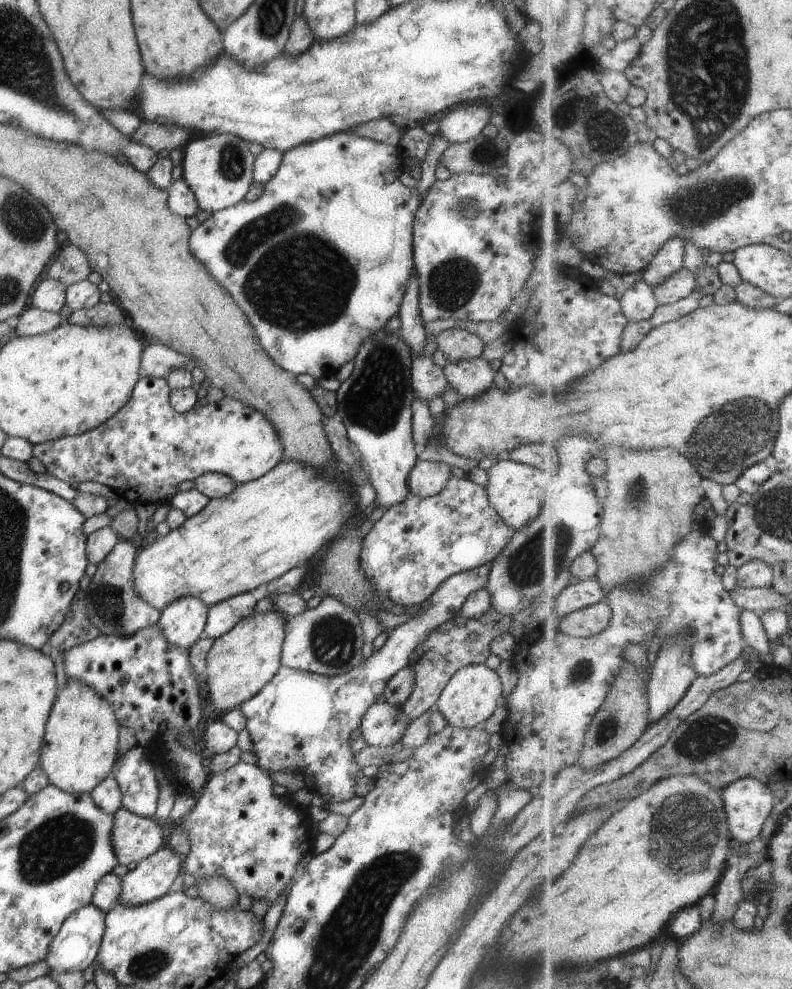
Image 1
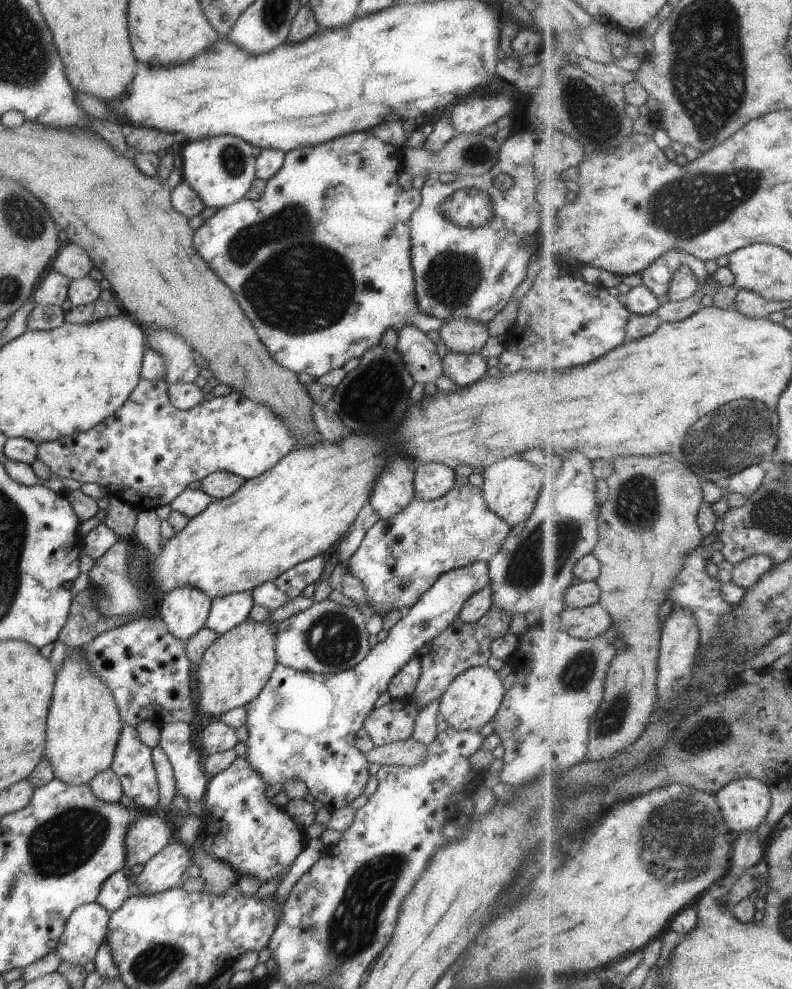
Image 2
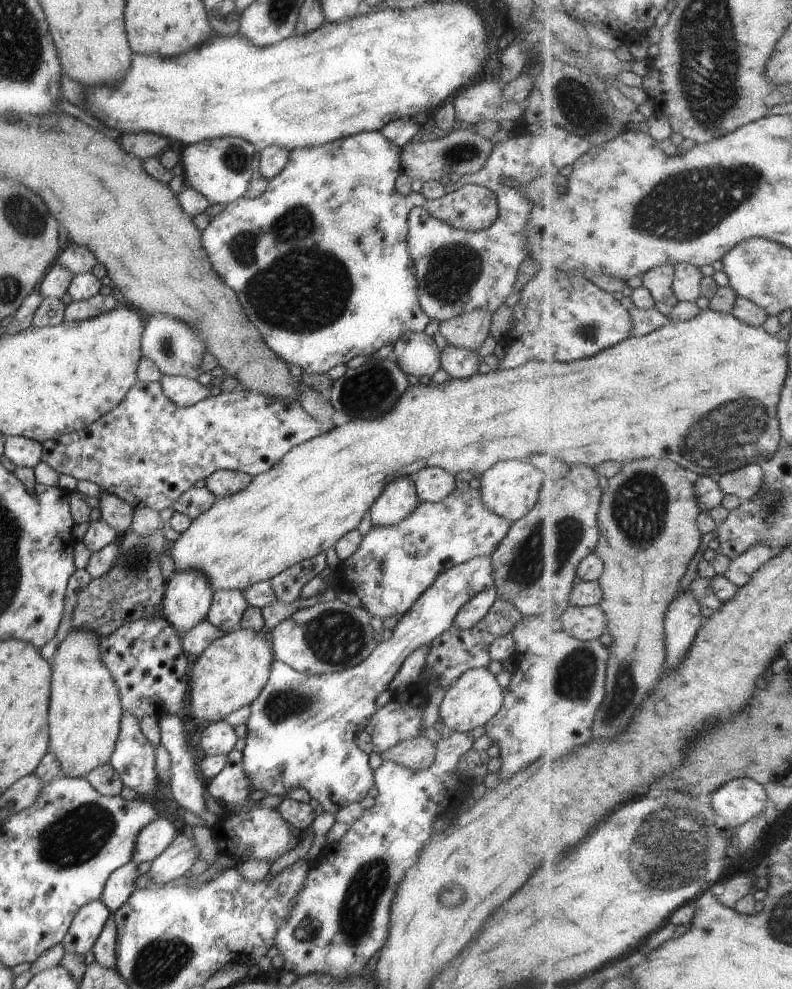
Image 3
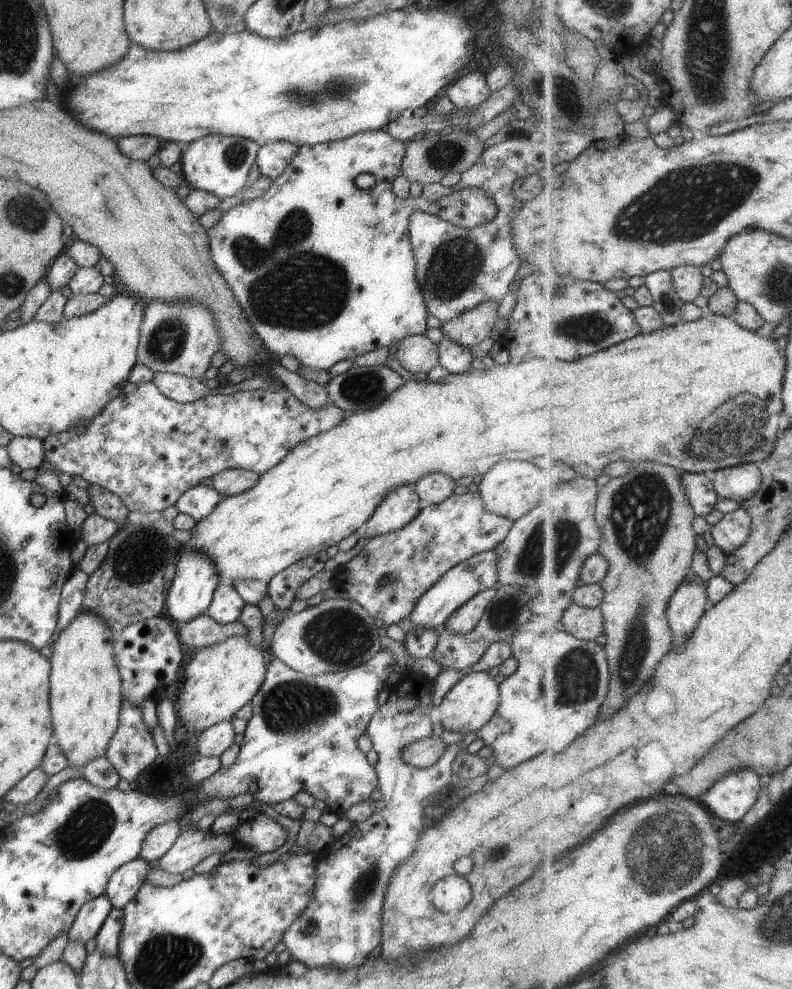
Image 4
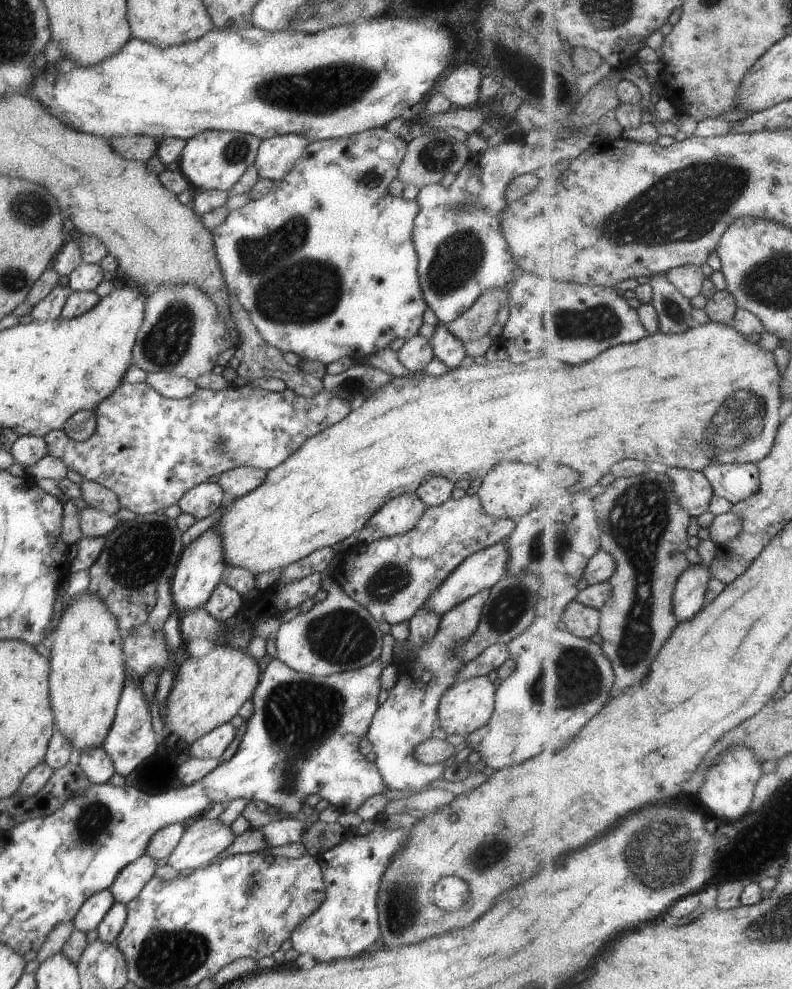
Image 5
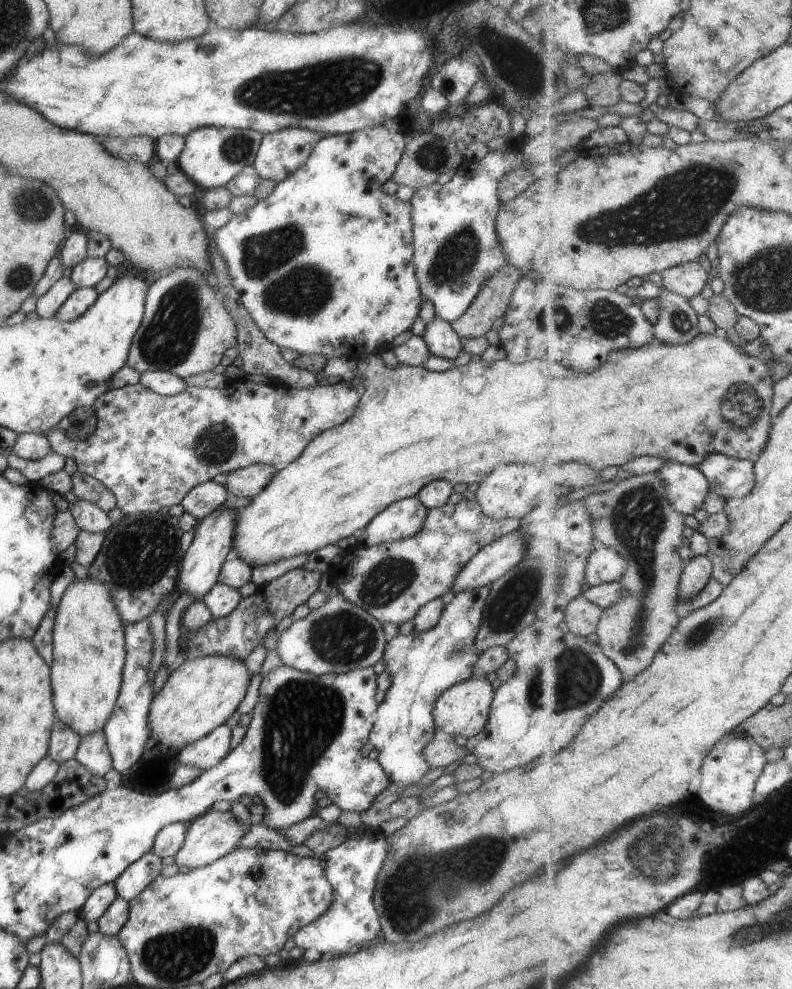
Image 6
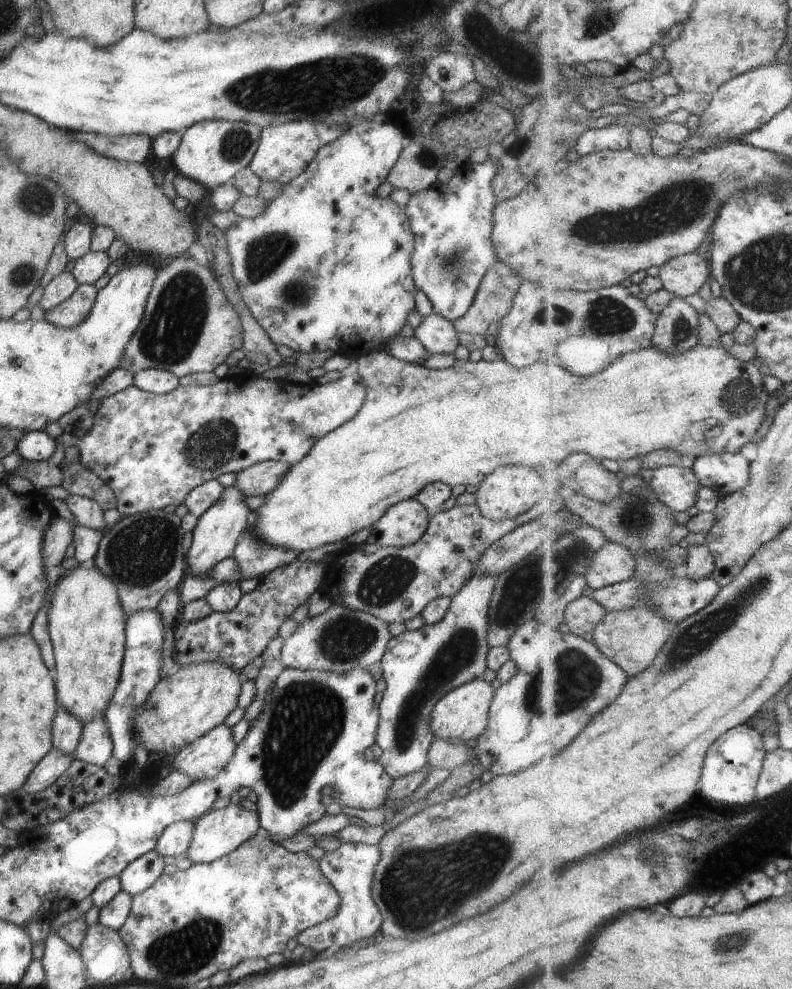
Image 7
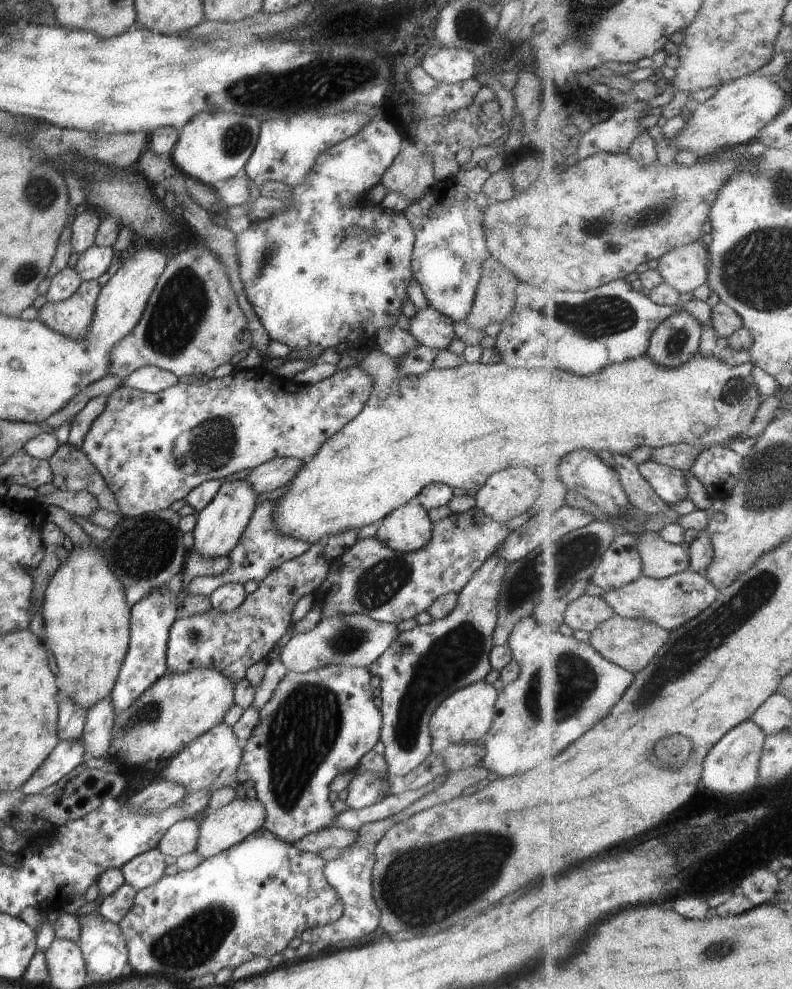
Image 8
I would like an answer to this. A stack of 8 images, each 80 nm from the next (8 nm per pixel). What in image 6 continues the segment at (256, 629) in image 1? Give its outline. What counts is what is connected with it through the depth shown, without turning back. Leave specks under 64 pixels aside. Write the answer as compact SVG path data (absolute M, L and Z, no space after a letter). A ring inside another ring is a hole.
M203 655L194 659L183 659L177 662L175 668L169 674L163 686L152 696L148 706L148 729L149 737L153 737L155 744L163 744L175 750L195 742L204 734L211 732L213 728L225 723L227 718L235 712L237 705L247 688L249 673L242 660L221 655Z

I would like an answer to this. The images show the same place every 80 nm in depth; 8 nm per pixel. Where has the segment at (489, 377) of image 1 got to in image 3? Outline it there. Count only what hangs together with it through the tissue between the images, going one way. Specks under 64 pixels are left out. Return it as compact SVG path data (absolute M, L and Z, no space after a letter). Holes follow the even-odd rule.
M446 344L440 350L440 368L451 379L470 377L477 372L478 362L481 362L481 358L476 351L457 348L450 344Z

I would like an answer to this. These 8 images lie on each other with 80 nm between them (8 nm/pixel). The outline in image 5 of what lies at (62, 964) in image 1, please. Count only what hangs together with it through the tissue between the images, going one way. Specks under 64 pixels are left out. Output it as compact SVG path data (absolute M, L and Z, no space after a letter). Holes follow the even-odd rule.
M108 888L101 889L85 899L73 917L73 928L85 934L94 929L114 903L113 895Z

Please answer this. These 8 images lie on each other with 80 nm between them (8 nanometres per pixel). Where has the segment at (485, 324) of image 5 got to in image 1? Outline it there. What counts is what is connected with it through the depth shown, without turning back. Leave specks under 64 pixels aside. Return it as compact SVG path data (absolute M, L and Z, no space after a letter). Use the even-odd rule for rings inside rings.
M457 327L442 330L441 332L438 332L436 335L432 336L435 336L436 338L436 349L439 349L442 352L442 355L445 355L446 362L459 362L463 359L479 357L483 347L485 346L483 341L481 341L481 339L479 339L479 337L477 337L475 334L469 333L464 329L459 329Z

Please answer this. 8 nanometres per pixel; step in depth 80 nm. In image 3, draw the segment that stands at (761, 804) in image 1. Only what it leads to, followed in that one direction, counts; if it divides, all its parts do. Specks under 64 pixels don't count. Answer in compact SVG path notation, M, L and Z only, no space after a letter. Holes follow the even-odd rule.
M737 777L723 784L708 798L726 828L739 828L767 808L767 792L751 777Z

